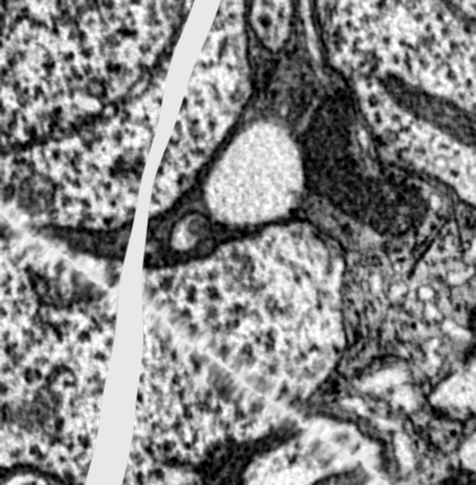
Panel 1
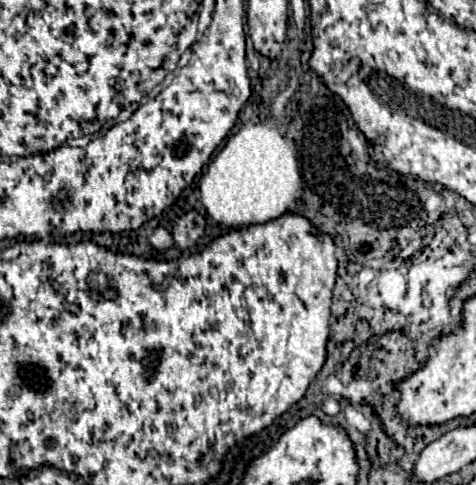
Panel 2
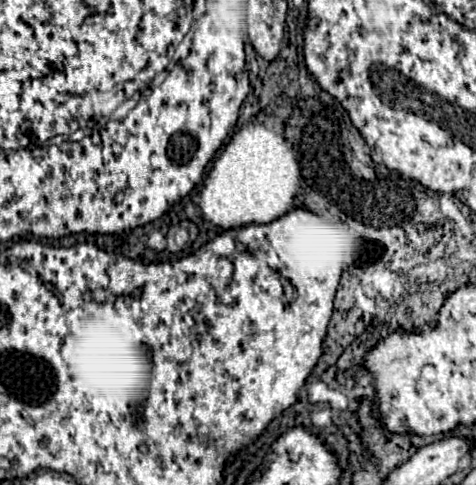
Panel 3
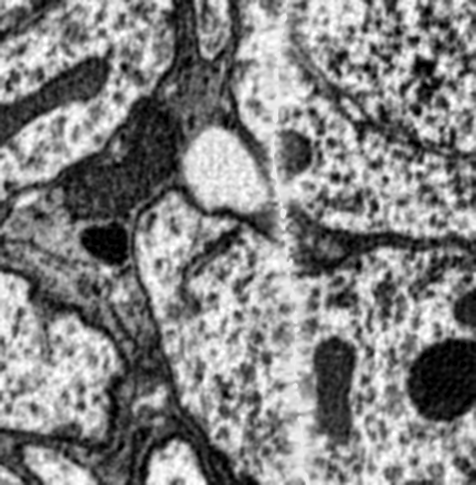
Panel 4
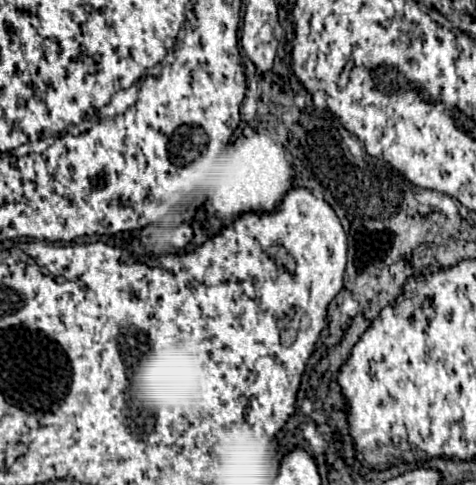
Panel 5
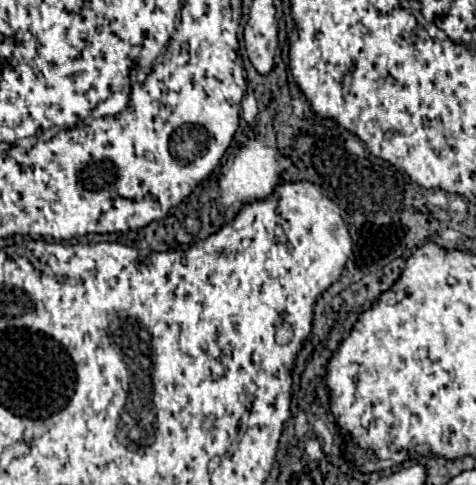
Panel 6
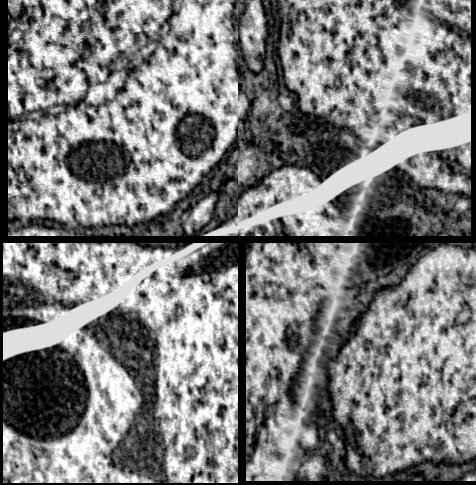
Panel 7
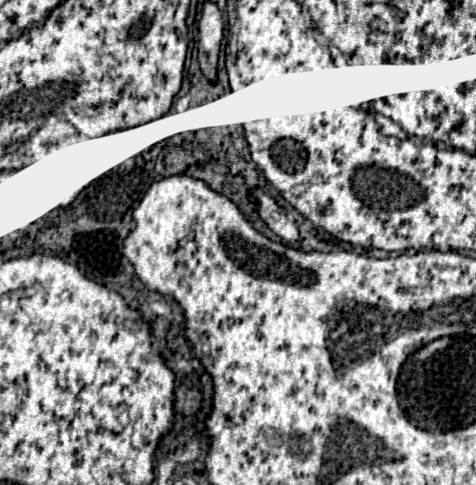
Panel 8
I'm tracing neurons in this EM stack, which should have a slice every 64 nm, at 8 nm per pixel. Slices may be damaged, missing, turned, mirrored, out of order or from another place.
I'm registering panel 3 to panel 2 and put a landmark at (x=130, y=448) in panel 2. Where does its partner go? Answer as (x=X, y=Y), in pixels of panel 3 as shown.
(x=121, y=449)

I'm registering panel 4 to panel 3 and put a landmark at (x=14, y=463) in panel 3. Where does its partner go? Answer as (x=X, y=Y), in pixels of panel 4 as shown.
(x=463, y=475)

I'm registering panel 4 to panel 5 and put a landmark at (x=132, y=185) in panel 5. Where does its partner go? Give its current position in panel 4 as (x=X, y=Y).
(x=342, y=187)

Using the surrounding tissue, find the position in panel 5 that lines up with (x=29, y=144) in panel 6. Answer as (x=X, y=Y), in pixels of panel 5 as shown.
(x=30, y=148)

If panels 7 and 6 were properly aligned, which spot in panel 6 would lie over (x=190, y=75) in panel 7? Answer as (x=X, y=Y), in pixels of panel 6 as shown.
(x=187, y=85)

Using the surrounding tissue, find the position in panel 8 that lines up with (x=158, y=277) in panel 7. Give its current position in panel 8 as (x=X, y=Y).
(x=321, y=278)

